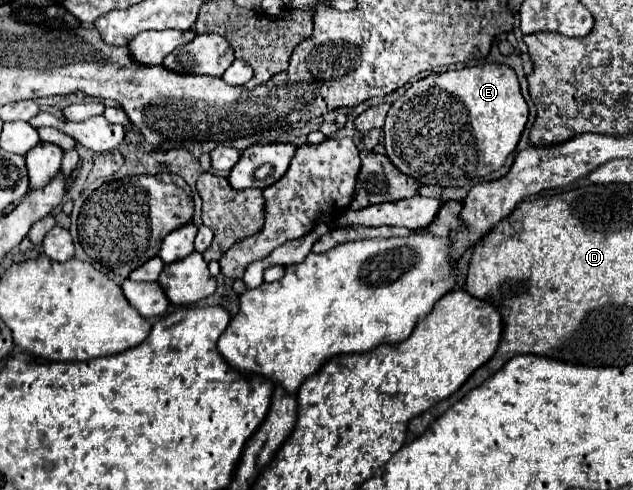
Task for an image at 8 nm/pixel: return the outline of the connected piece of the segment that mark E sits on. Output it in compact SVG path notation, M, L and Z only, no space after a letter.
M498 63L462 67L418 79L392 103L384 125L384 147L390 161L422 185L462 187L502 167L506 157L516 149L526 121L528 105L520 93L514 69Z

